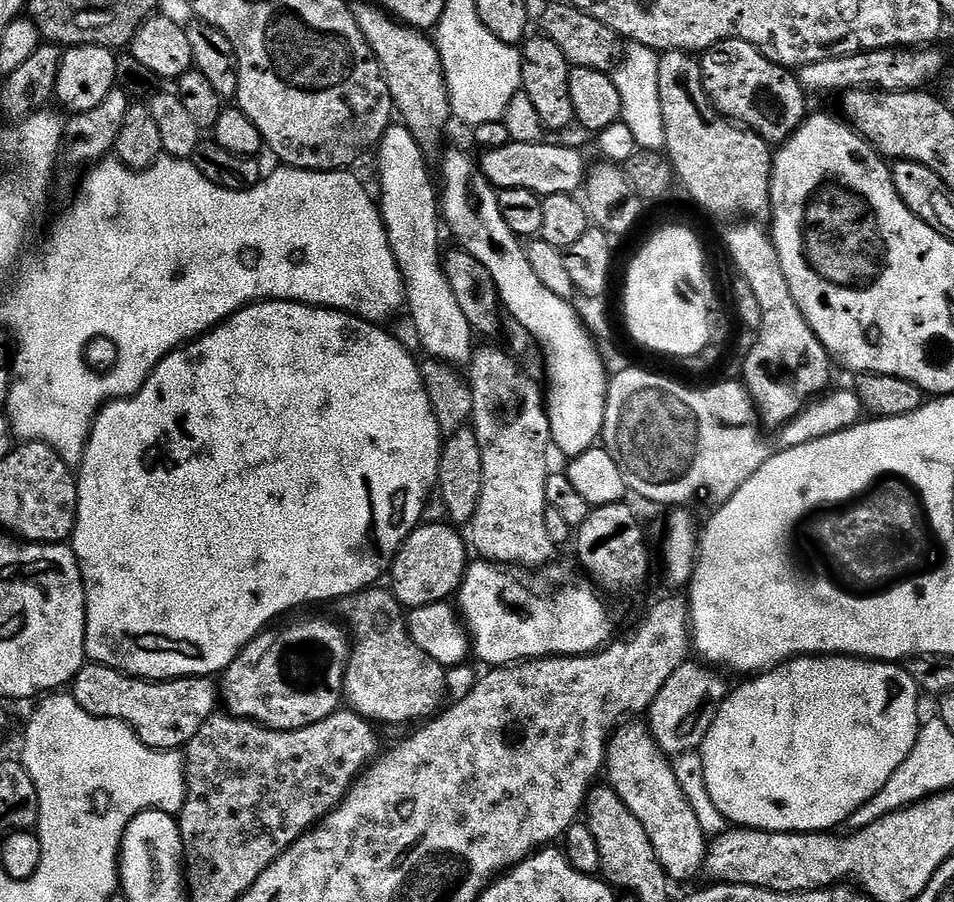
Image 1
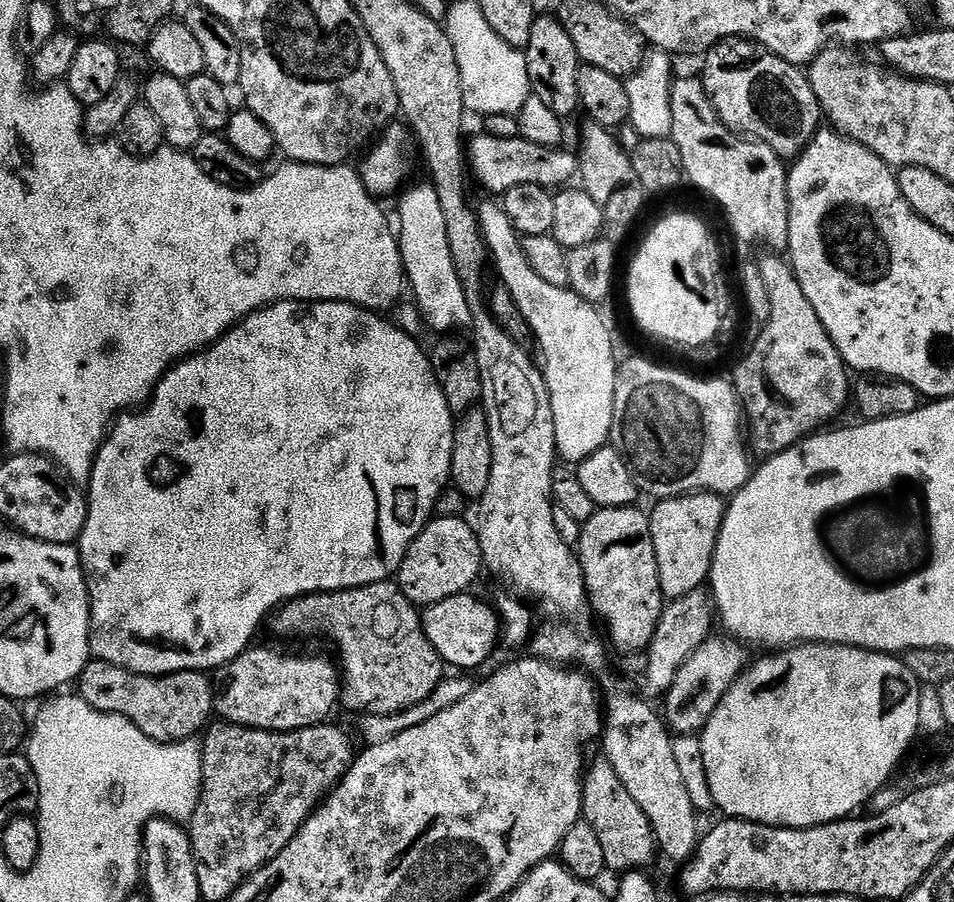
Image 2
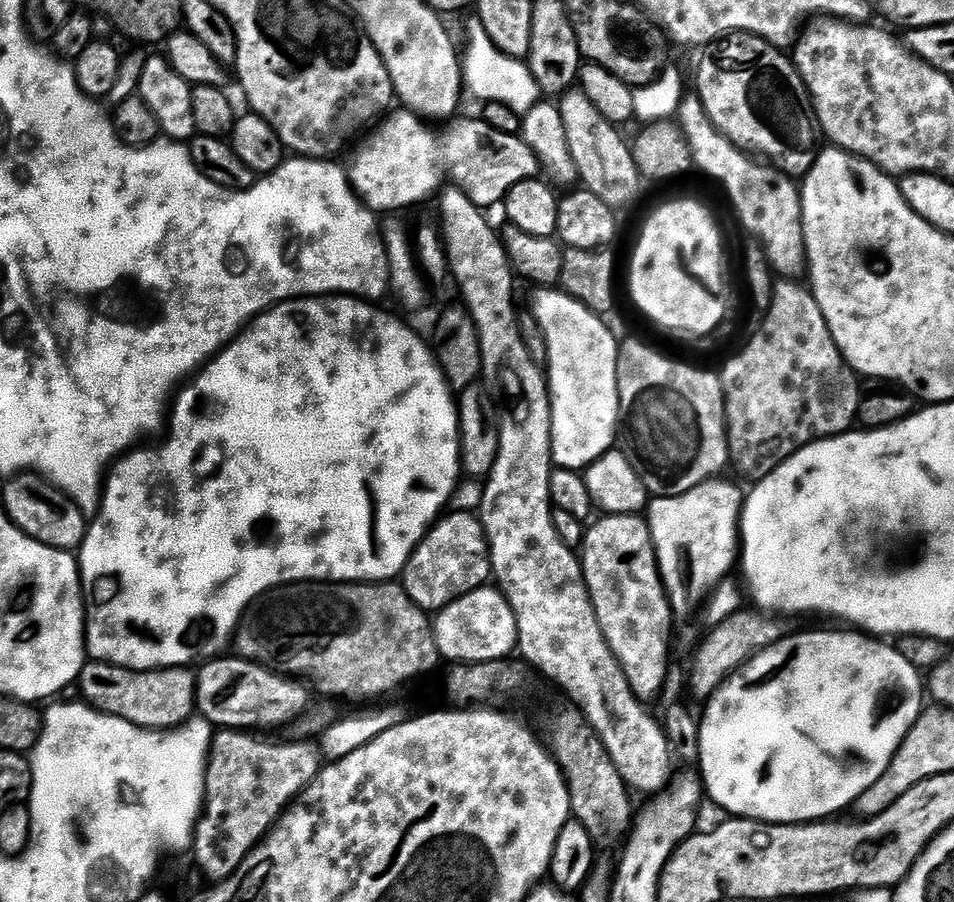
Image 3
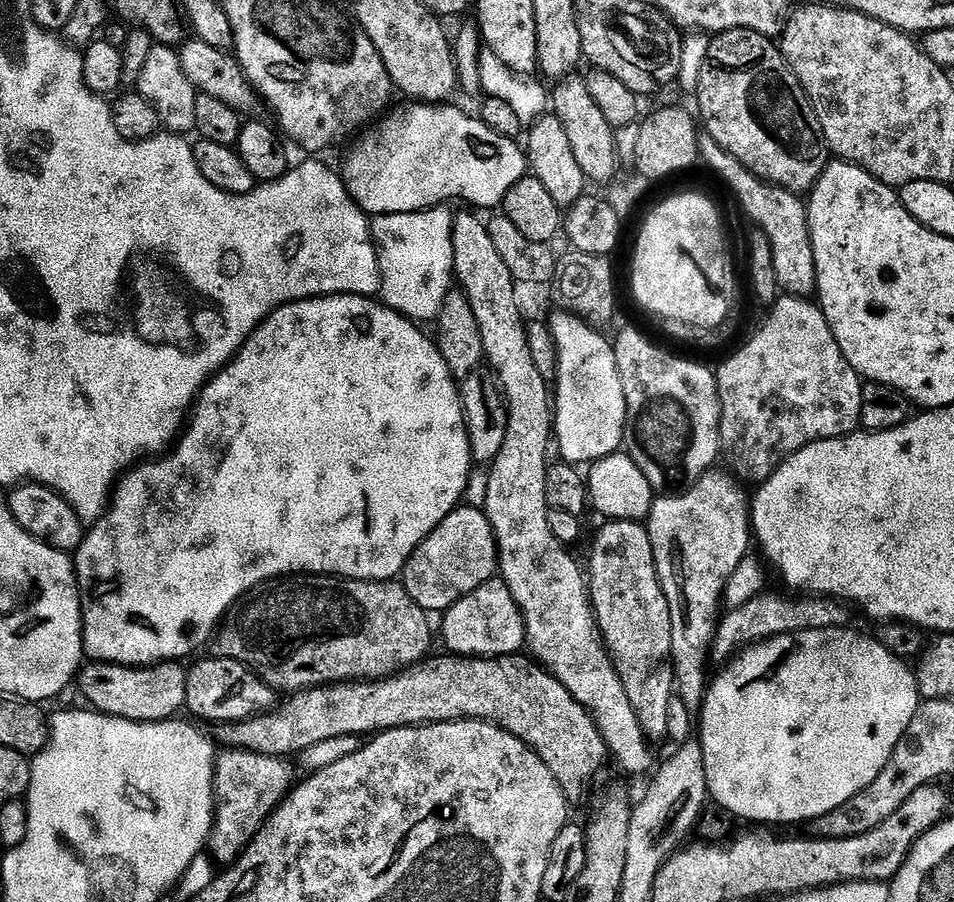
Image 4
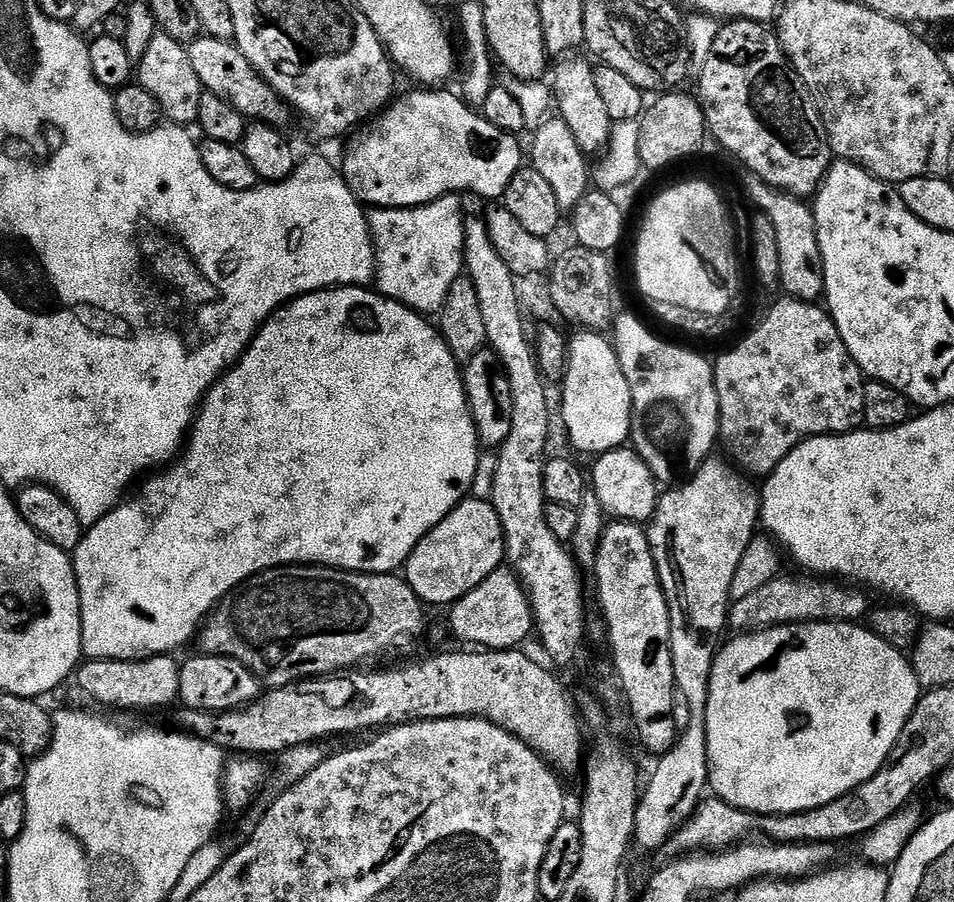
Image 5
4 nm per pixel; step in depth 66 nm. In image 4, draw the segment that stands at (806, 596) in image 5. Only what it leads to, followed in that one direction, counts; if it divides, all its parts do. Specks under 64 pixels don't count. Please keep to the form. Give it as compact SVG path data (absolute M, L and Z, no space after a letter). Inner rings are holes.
M761 594L746 602L740 608L725 611L716 626L716 638L712 642L710 653L711 659L728 662L745 646L761 644L764 640L781 636L787 632L822 630L823 628L835 628L849 623L848 614L842 609L845 607L842 607L839 603L828 598L808 598L804 600L783 600L780 596Z

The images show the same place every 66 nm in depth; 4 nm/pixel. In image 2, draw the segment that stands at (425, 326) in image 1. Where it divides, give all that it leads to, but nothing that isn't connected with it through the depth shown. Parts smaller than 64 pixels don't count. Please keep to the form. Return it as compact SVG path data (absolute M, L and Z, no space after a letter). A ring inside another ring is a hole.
M431 183L416 184L400 200L400 228L398 224L398 243L400 245L400 262L404 265L407 287L412 288L412 296L416 299L416 308L420 316L436 332L452 334L455 328L467 329L472 323L472 312L468 309L468 299L464 293L464 284L454 266L454 258L450 254L450 238L446 234L446 222L442 218L442 206L438 202L438 194Z

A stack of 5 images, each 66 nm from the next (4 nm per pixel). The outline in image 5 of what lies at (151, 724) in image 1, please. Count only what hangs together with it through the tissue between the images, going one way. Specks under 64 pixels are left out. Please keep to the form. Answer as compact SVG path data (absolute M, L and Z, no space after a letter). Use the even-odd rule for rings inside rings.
M172 654L146 660L85 659L74 673L74 681L96 704L121 708L124 712L152 712L177 703L180 695L180 664Z

